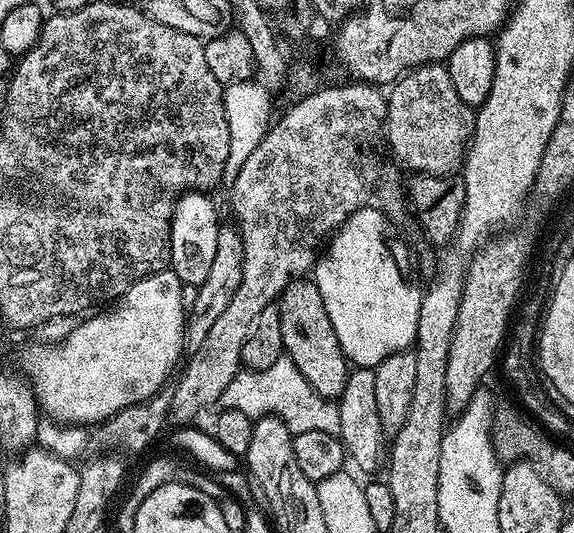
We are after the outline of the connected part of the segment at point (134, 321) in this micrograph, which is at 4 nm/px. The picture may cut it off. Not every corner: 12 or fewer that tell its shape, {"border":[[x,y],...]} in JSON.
{"border":[[174,203],[172,269],[136,282],[24,374],[58,423],[97,425],[166,386],[185,351],[185,283],[221,221]]}

